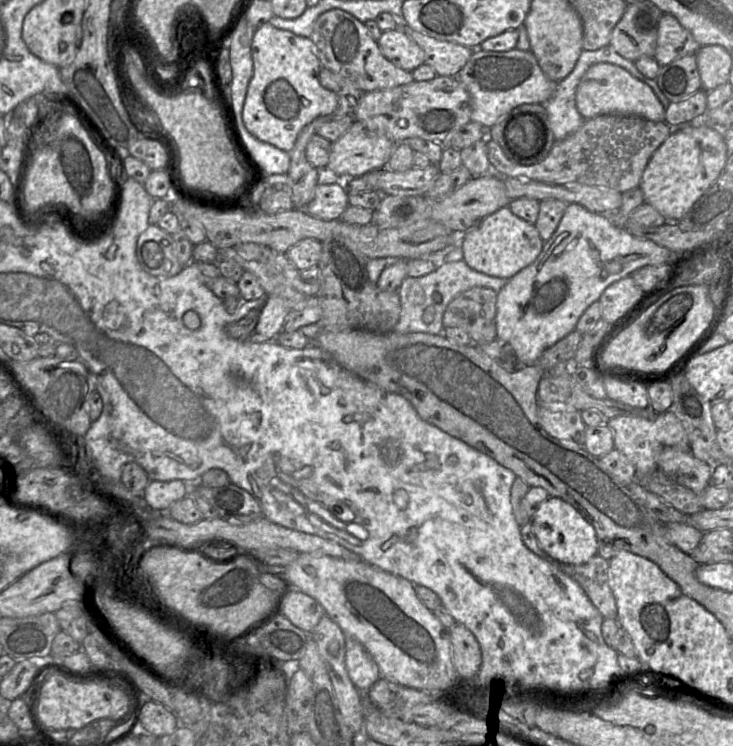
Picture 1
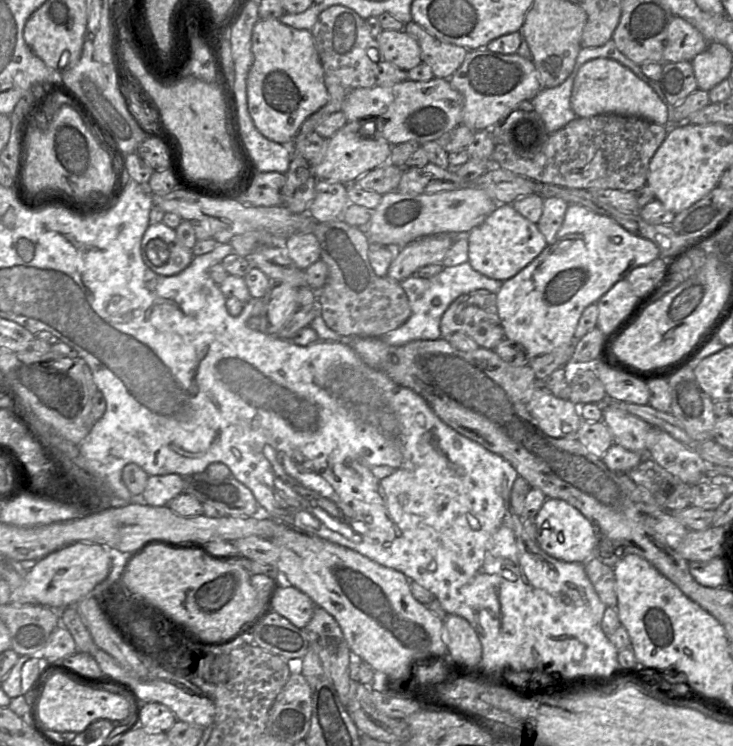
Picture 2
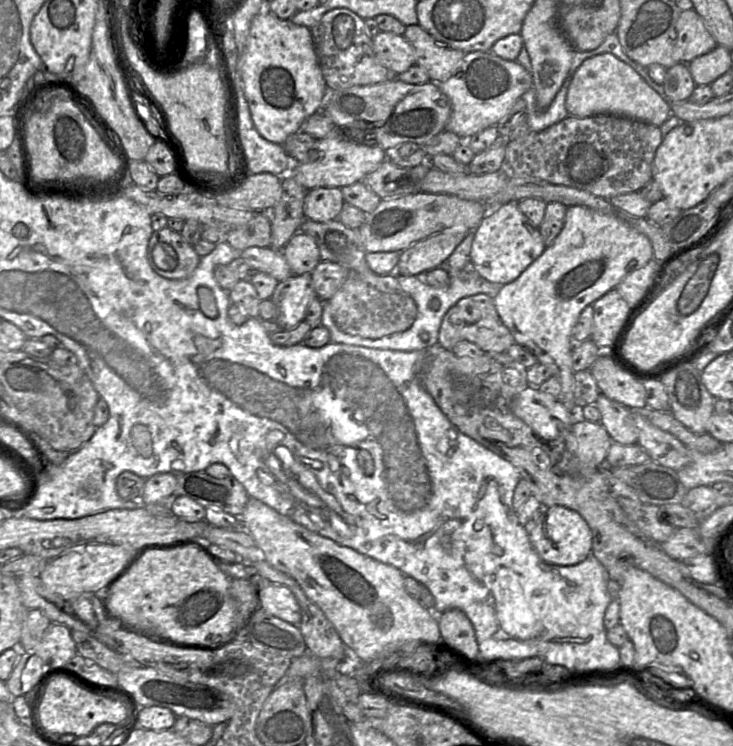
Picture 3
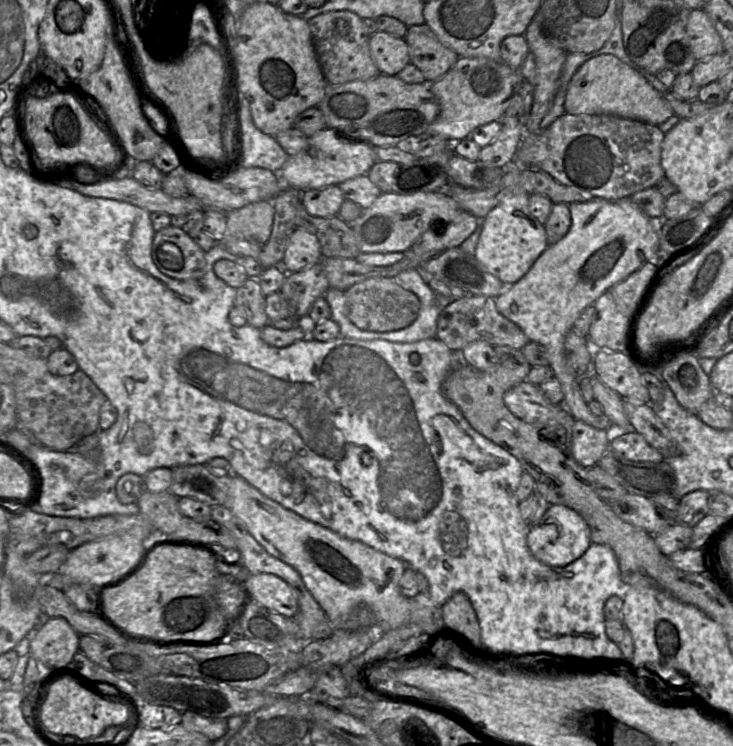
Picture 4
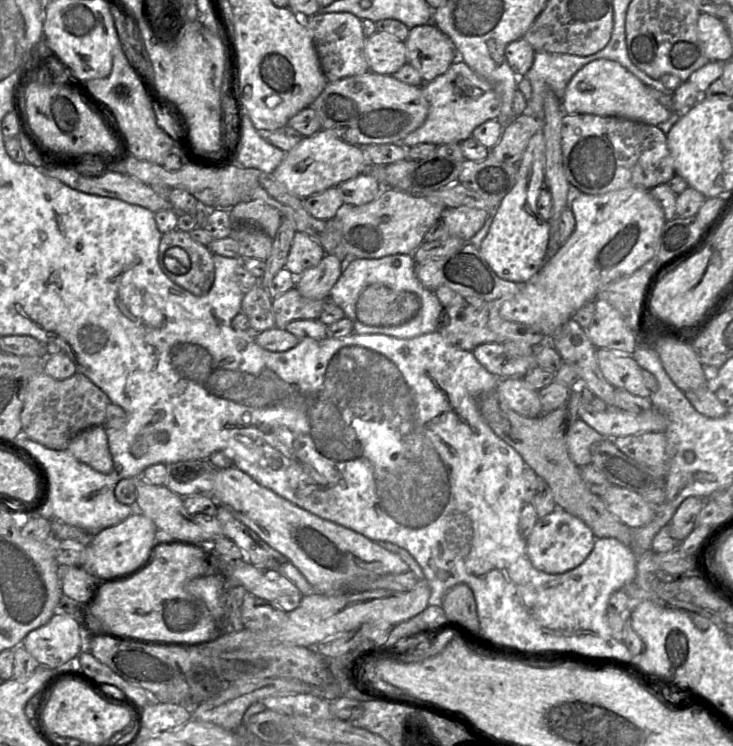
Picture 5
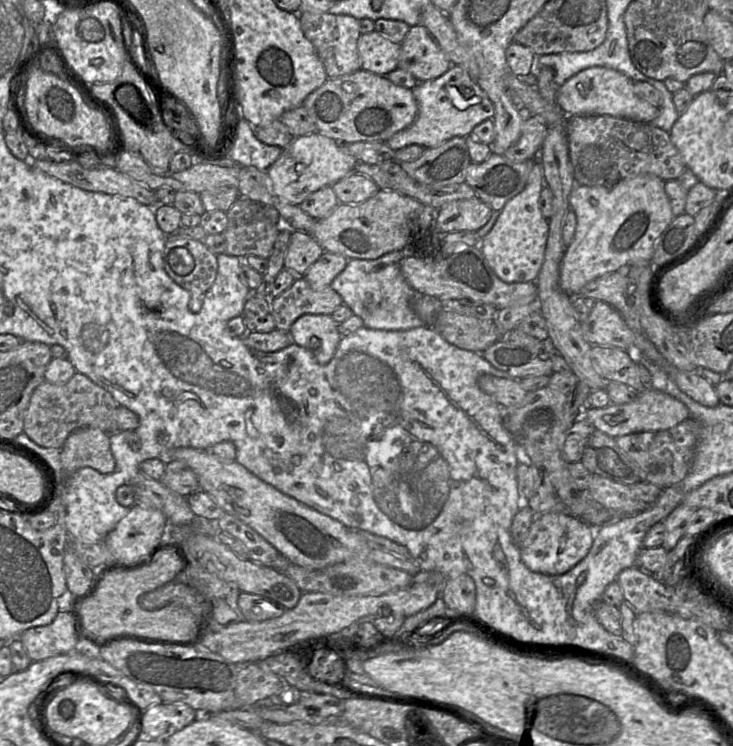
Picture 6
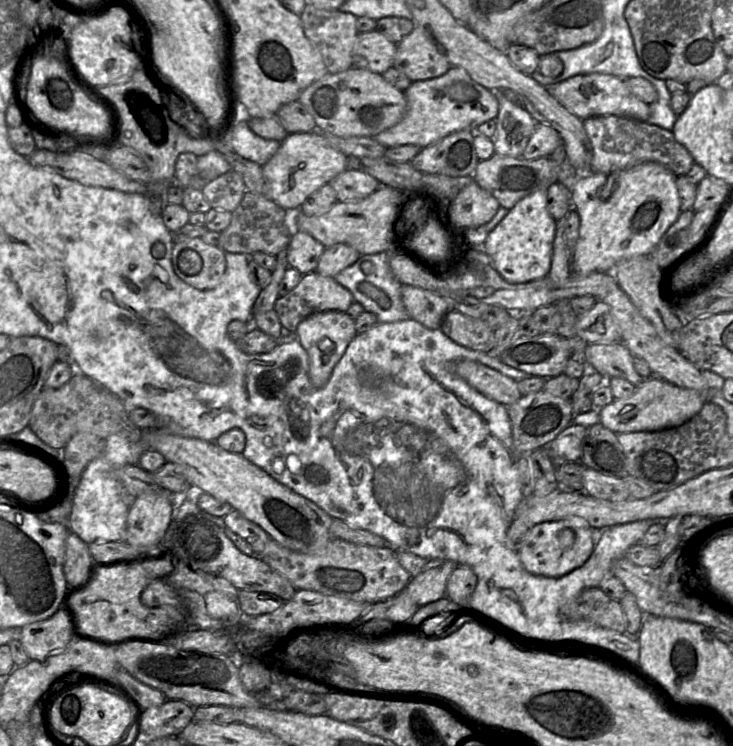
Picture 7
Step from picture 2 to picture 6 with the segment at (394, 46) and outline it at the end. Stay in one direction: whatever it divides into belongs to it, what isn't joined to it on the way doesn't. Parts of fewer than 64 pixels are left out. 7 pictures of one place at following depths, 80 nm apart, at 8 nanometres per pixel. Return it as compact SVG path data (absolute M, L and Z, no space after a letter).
M374 30L358 39L361 68L378 75L387 75L398 67L400 43Z

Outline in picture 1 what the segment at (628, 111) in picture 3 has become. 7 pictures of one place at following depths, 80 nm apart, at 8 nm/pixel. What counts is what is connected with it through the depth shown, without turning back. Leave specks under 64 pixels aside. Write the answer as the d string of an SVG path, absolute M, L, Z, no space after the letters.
M597 63L589 67L577 87L575 102L585 120L601 115L628 115L665 121L666 110L653 90L624 68L611 63Z

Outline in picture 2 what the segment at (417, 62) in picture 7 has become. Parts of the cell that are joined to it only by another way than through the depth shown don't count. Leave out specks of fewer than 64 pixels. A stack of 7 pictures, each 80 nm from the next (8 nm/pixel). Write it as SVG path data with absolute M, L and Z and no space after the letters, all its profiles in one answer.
M414 21L405 23L403 30L419 44L422 62L431 68L434 77L449 79L469 51L438 39Z

